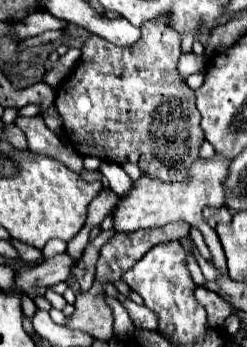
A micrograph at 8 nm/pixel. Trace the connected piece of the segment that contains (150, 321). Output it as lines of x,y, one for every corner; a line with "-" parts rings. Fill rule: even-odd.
118,293
118,301
128,309
128,315
130,315
130,319
132,319
132,323
134,323
134,327
138,327
138,329
156,329
156,315
148,309
148,307
144,307
144,305
136,305
136,303
132,303
128,297
124,297
122,293

